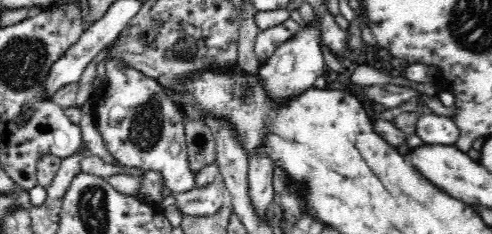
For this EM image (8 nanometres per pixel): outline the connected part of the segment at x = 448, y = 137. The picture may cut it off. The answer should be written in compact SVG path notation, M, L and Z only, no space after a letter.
M430 111L418 117L415 130L416 136L424 145L442 144L450 146L458 140L459 131L451 118Z

